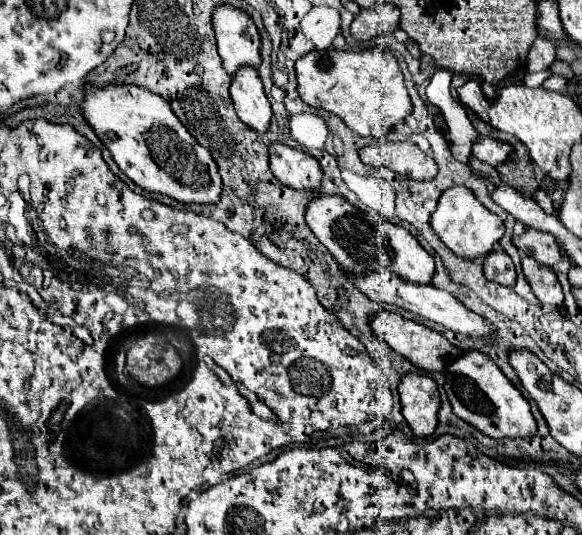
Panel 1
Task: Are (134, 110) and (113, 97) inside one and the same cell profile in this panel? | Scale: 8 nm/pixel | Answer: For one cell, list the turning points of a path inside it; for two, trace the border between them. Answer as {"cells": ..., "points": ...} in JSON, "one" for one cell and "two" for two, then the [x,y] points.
{"cells":"one","points":[[124,104]]}

